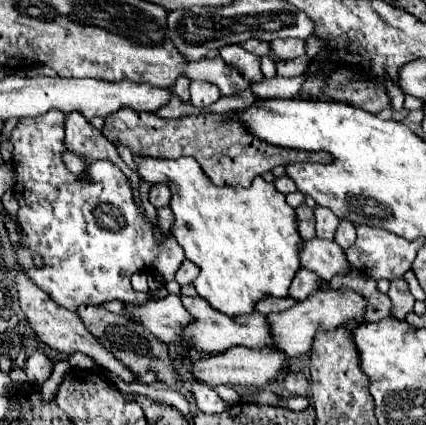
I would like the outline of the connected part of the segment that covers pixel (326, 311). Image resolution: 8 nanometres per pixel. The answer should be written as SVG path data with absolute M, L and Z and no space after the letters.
M326 286L322 290L316 290L310 294L306 300L298 302L294 308L284 310L284 312L272 312L268 314L268 320L272 320L272 330L276 332L276 340L280 340L280 350L286 352L288 356L300 356L308 354L312 348L314 334L322 328L338 328L342 324L350 322L364 322L364 312L366 312L366 298L352 288L332 288Z

